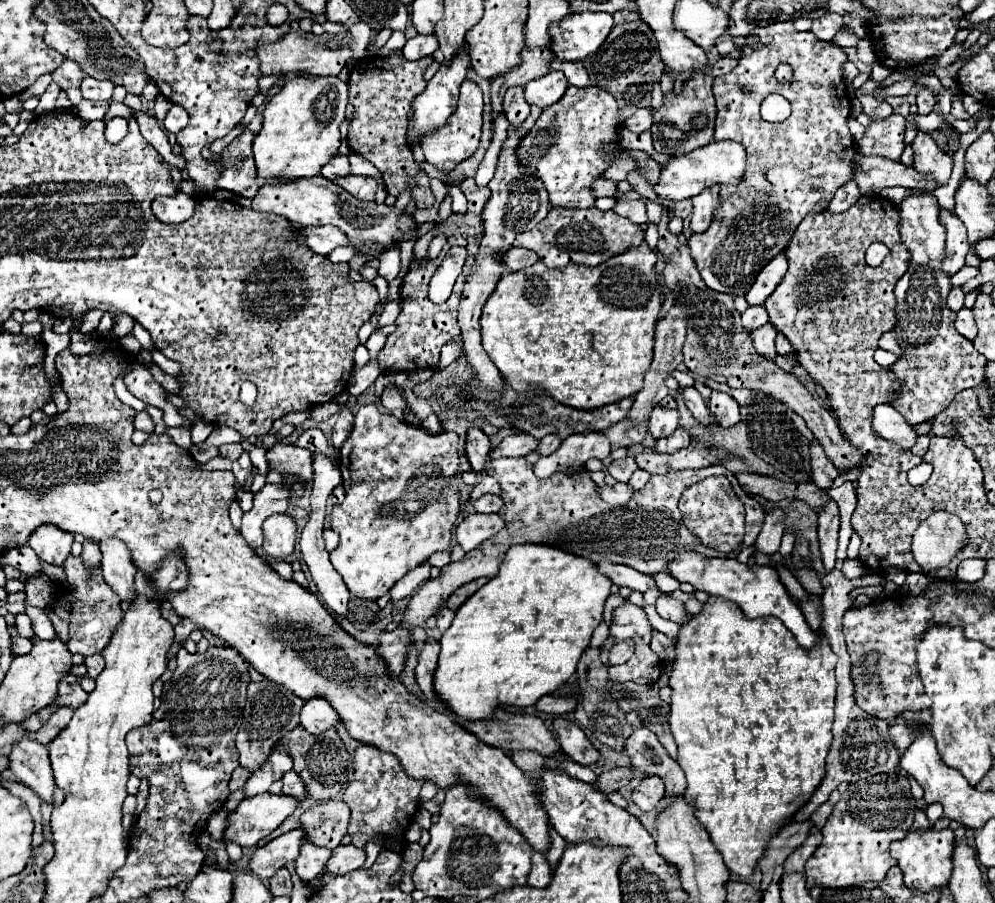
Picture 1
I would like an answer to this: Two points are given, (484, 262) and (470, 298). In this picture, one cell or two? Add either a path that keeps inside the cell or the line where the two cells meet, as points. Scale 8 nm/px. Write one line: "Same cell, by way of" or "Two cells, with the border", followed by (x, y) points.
Same cell, by way of (483, 282)

